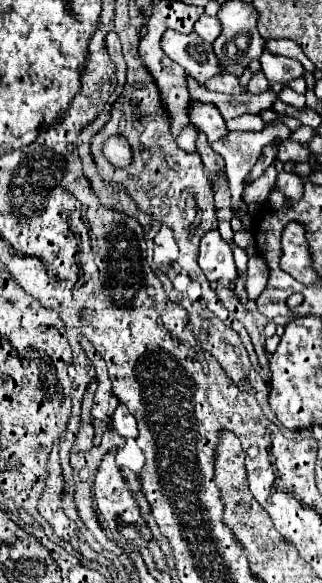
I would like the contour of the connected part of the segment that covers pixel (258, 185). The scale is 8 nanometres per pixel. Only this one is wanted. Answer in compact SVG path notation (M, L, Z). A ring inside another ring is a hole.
M274 163L270 165L260 178L256 179L250 186L244 188L242 198L247 204L261 205L268 201L269 194L275 183L278 172Z

